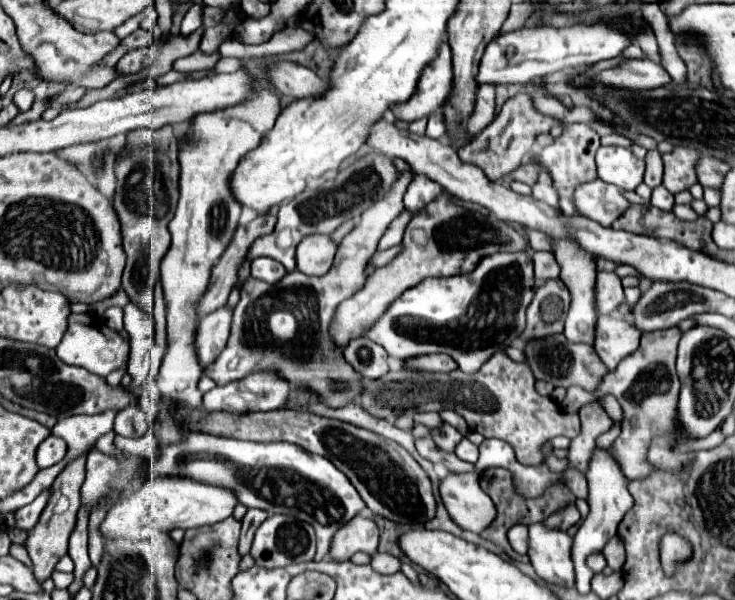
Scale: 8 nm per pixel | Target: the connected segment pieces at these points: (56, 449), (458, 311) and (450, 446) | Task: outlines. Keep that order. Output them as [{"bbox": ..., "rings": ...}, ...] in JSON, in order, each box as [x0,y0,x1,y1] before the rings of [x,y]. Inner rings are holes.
[{"bbox":[36,436,68,468],"rings":[[[48,436],[48,438],[38,446],[38,454],[36,454],[38,466],[40,466],[40,468],[48,468],[48,466],[60,462],[66,452],[68,452],[68,446],[66,446],[66,442],[64,442],[62,438]]]},{"bbox":[364,250,534,374],"rings":[[[526,250],[498,252],[482,258],[468,274],[428,278],[404,290],[400,298],[396,298],[388,310],[364,330],[364,336],[380,344],[398,360],[444,352],[454,358],[462,372],[474,374],[496,352],[496,348],[506,350],[520,336],[526,324],[524,312],[532,298],[534,266],[530,262],[530,254]]]},{"bbox":[430,422,464,452],"rings":[[[442,422],[438,428],[432,428],[430,430],[430,436],[432,440],[436,442],[436,446],[444,452],[454,452],[456,446],[460,444],[460,440],[464,438],[454,426],[450,426],[448,422]]]}]

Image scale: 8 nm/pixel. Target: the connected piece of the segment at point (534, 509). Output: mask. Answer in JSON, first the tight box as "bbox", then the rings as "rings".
{"bbox":[480,468,574,560],"rings":[[[488,468],[480,474],[480,486],[482,490],[492,498],[492,502],[496,504],[496,510],[498,510],[498,516],[496,520],[492,522],[492,526],[488,526],[488,530],[484,530],[484,534],[480,534],[482,538],[494,542],[496,546],[500,546],[512,560],[516,560],[516,552],[510,548],[508,544],[508,538],[506,538],[506,532],[514,526],[514,524],[532,524],[532,522],[542,522],[548,518],[548,514],[560,510],[560,506],[564,506],[564,502],[574,502],[574,494],[570,492],[568,486],[564,486],[566,482],[564,480],[558,480],[558,482],[552,482],[540,496],[536,498],[528,498],[528,496],[522,496],[518,490],[516,490],[516,484],[514,484],[514,476],[512,472],[504,470],[504,468]]]}

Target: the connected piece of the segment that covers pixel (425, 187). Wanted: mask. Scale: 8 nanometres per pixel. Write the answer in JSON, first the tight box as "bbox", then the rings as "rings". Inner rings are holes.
{"bbox":[404,174,444,214],"rings":[[[416,174],[404,194],[404,206],[410,214],[418,214],[442,194],[444,194],[444,188],[438,182],[432,182],[430,178]]]}

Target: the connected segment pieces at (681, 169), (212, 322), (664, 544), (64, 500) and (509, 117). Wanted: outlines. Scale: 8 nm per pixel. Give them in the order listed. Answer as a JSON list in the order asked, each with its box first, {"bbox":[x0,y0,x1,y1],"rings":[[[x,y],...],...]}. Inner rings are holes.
[{"bbox":[664,146,698,194],"rings":[[[678,146],[674,152],[664,154],[664,186],[676,194],[680,190],[688,190],[692,184],[696,184],[696,172],[694,172],[694,164],[696,164],[698,152],[688,150]]]},{"bbox":[194,306,232,368],"rings":[[[222,306],[220,310],[208,314],[198,322],[194,344],[202,368],[212,364],[214,358],[218,358],[218,354],[226,346],[230,334],[230,320],[232,320],[232,310],[228,306]]]},{"bbox":[660,534,690,574],"rings":[[[666,534],[660,542],[660,560],[664,566],[666,574],[672,574],[672,570],[676,568],[676,562],[684,562],[684,558],[688,558],[690,554],[690,546],[688,542],[684,542],[684,538],[676,536],[676,534]]]},{"bbox":[26,458,84,584],"rings":[[[78,458],[76,462],[72,462],[72,466],[68,466],[68,470],[64,470],[56,478],[56,482],[52,484],[52,498],[50,498],[48,506],[44,508],[38,524],[28,532],[26,548],[28,548],[30,560],[32,560],[32,572],[40,584],[52,576],[58,560],[64,554],[68,554],[68,538],[70,538],[74,524],[76,524],[76,514],[80,508],[82,482],[84,482],[84,458]]]},{"bbox":[458,94,558,180],"rings":[[[516,94],[514,98],[506,100],[500,114],[494,118],[490,126],[486,126],[480,134],[476,134],[472,140],[468,140],[464,146],[458,148],[458,154],[462,160],[480,166],[490,180],[498,180],[508,172],[512,172],[512,168],[516,168],[522,162],[524,154],[528,154],[532,146],[534,136],[550,132],[554,124],[558,122],[552,122],[552,118],[538,114],[538,110],[534,110],[528,94]]]}]

